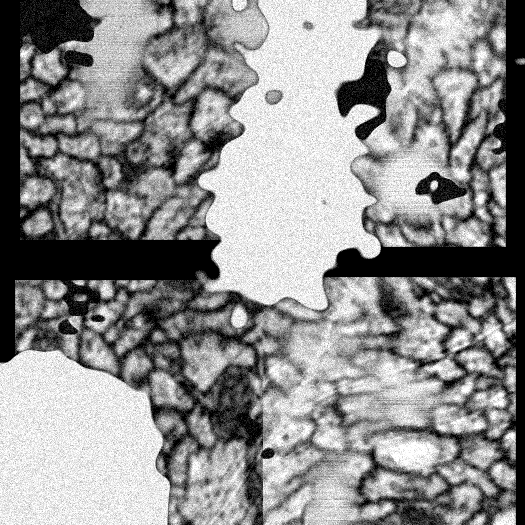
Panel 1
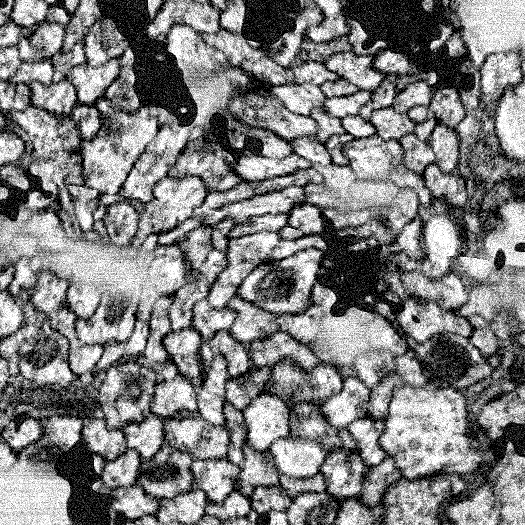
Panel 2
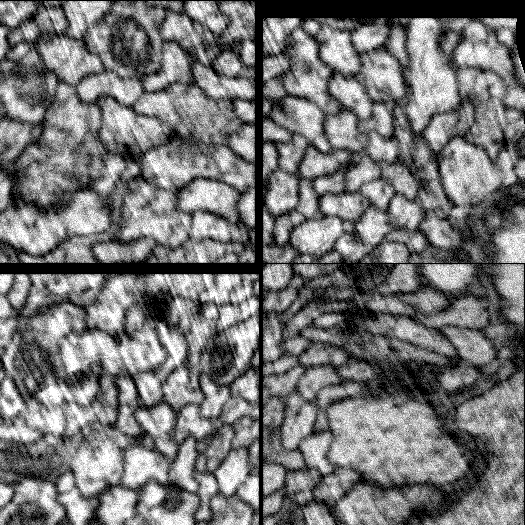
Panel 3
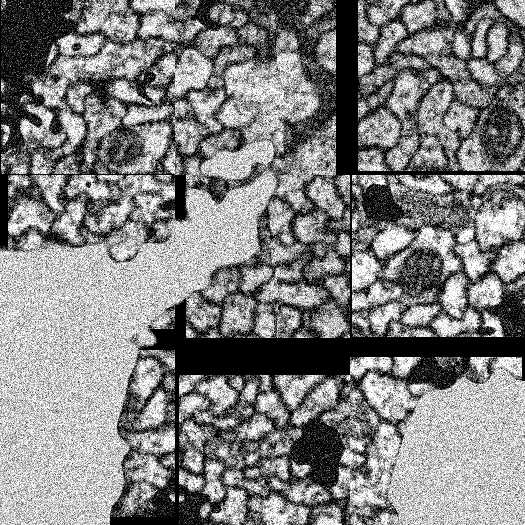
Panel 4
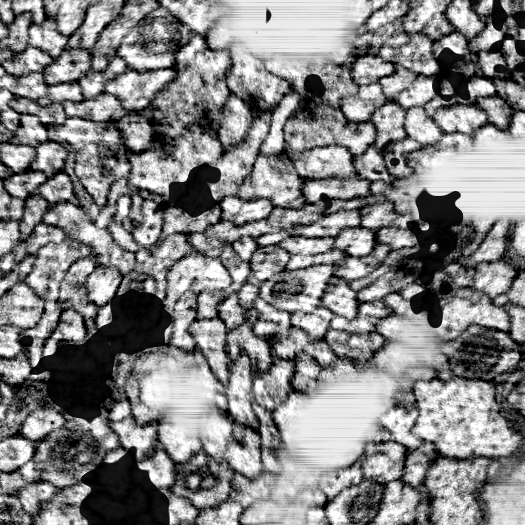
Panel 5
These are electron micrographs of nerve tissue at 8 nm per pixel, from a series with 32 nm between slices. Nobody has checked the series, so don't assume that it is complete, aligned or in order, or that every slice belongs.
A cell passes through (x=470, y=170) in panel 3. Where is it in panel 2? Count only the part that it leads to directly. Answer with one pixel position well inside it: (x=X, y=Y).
(x=524, y=123)

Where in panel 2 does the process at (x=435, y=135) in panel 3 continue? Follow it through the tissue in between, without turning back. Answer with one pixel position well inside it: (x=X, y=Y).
(x=499, y=73)

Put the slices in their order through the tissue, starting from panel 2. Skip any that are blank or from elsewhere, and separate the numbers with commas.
2, 1, 5, 4, 3

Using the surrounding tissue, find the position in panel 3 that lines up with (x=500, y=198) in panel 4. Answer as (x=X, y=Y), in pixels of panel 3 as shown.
(x=91, y=439)

